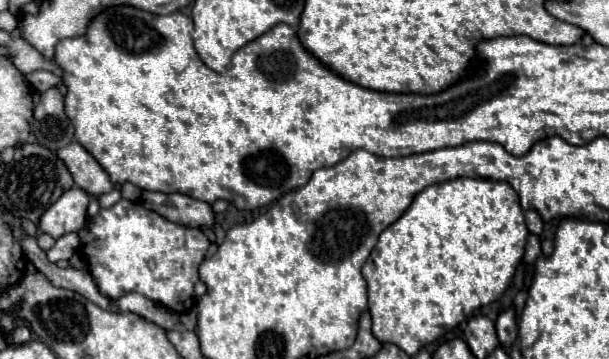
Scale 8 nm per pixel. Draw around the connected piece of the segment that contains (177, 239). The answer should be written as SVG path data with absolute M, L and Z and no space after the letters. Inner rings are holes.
M122 198L112 208L102 208L96 216L88 216L78 236L78 252L106 298L138 292L172 312L184 314L192 310L198 266L210 246L210 240L200 228L170 222L138 202Z

